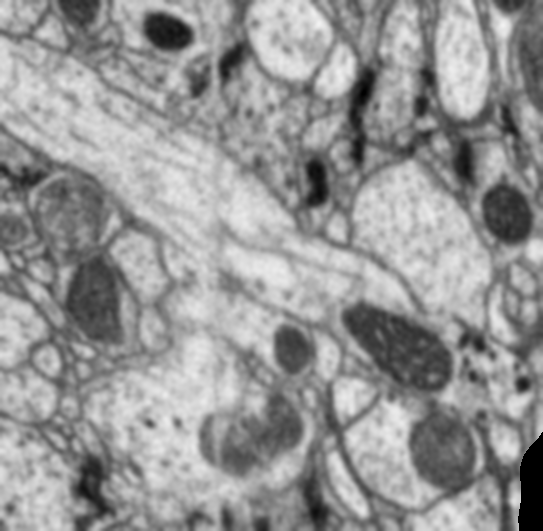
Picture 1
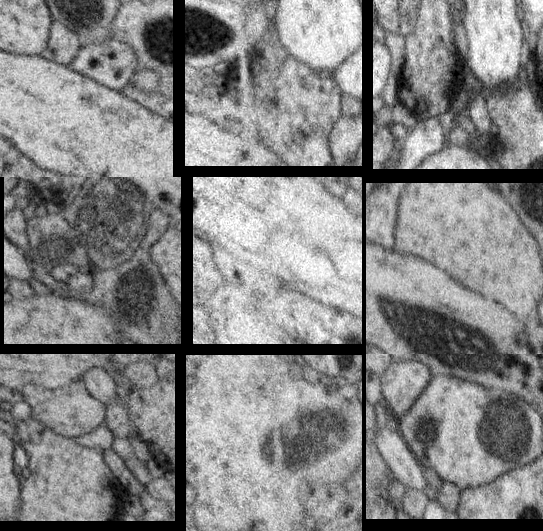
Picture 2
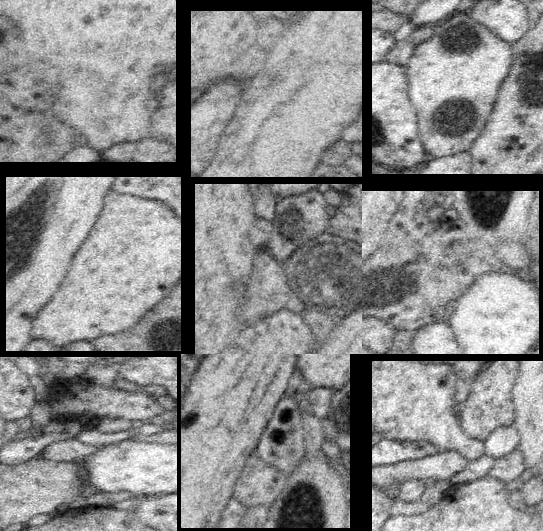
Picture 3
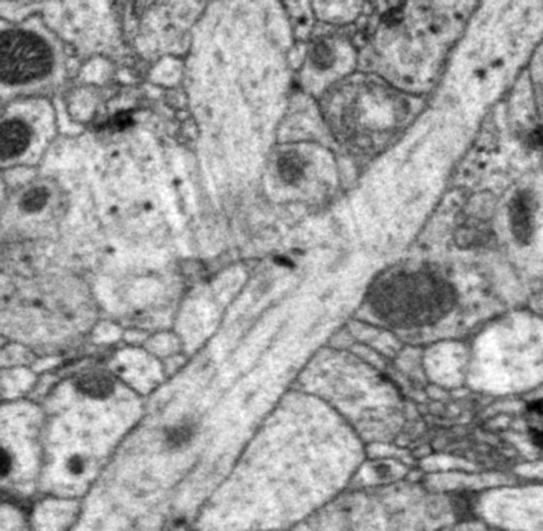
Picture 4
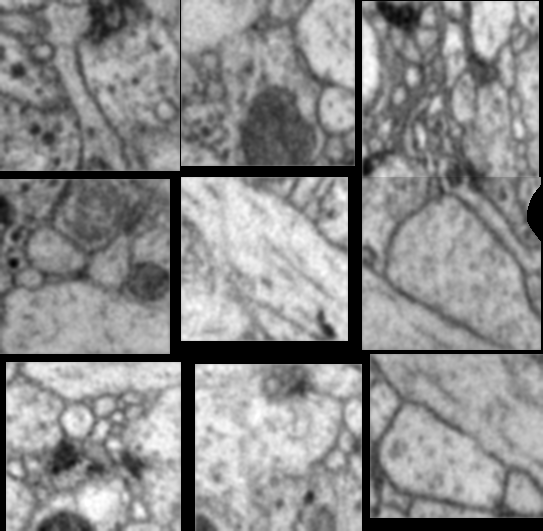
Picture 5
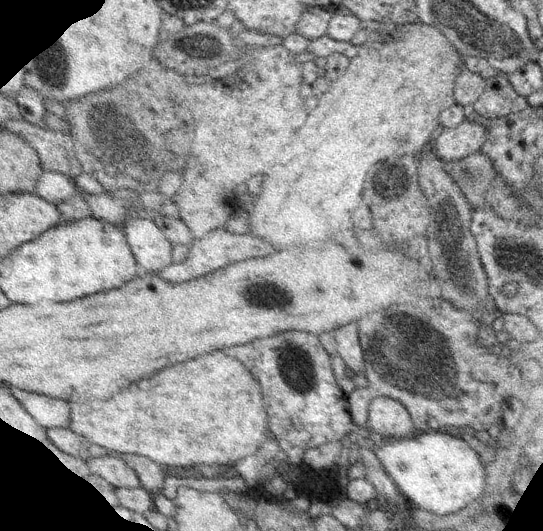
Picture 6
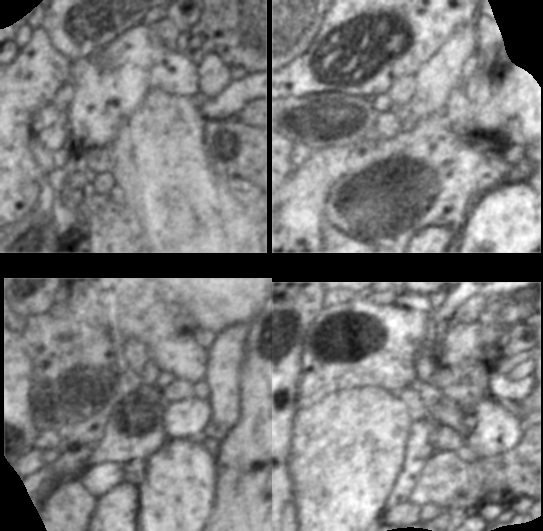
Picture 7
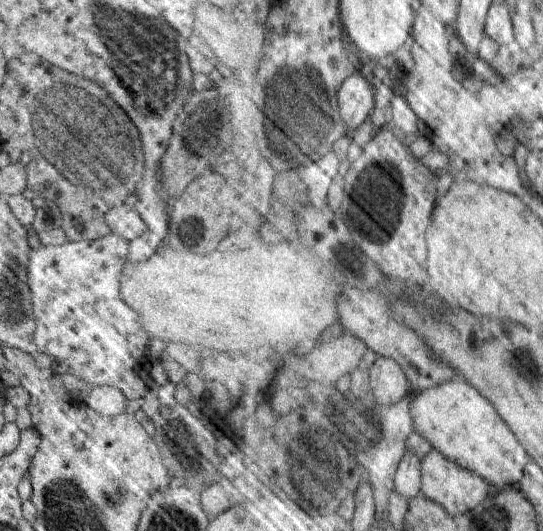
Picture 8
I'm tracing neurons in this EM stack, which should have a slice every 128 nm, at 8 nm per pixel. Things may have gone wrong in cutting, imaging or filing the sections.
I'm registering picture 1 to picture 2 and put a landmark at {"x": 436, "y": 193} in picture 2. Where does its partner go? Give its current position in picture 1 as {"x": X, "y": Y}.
{"x": 397, "y": 193}

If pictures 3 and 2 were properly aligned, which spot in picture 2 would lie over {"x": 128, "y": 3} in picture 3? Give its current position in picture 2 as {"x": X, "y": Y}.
{"x": 226, "y": 400}

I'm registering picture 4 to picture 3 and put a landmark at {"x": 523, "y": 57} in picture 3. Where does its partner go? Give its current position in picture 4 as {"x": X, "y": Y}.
{"x": 153, "y": 411}

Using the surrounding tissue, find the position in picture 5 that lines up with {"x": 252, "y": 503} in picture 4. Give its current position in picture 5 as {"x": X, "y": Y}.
{"x": 493, "y": 301}

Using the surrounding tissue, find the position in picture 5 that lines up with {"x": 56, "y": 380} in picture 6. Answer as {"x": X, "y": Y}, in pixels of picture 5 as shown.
{"x": 540, "y": 390}

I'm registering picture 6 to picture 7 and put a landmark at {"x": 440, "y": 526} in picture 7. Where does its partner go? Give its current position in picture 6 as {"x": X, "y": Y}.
{"x": 159, "y": 526}

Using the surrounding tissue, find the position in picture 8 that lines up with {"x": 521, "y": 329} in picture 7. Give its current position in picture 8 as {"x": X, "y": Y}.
{"x": 443, "y": 37}

